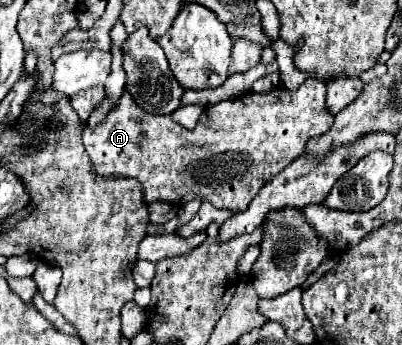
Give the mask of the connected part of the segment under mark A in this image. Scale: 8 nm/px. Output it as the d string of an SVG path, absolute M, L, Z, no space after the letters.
M308 78L298 90L274 88L274 92L268 94L246 94L236 100L208 106L202 112L196 128L186 130L170 116L154 116L144 112L136 106L128 90L124 90L114 108L96 128L84 128L82 140L88 156L92 158L96 174L136 178L144 186L148 204L162 200L174 206L184 206L186 202L200 198L220 210L244 212L244 208L248 208L250 200L268 180L272 180L278 172L282 172L288 164L304 154L308 140L322 136L332 128L334 116L324 108L324 100L326 84L322 80Z

